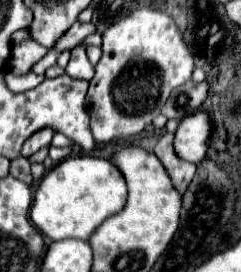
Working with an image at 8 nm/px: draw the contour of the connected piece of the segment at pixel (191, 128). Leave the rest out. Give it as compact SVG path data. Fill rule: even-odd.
M197 110L189 116L185 116L179 122L179 128L175 132L175 152L183 160L191 160L199 164L199 160L205 158L209 142L211 142L211 118L207 112Z

